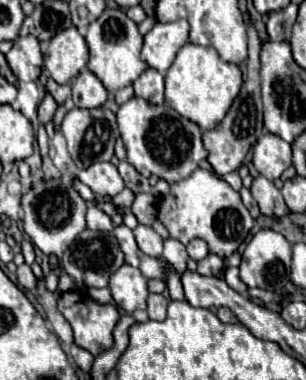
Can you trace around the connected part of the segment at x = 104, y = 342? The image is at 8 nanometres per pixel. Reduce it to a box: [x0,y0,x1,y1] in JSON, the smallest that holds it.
[59,292,119,356]

